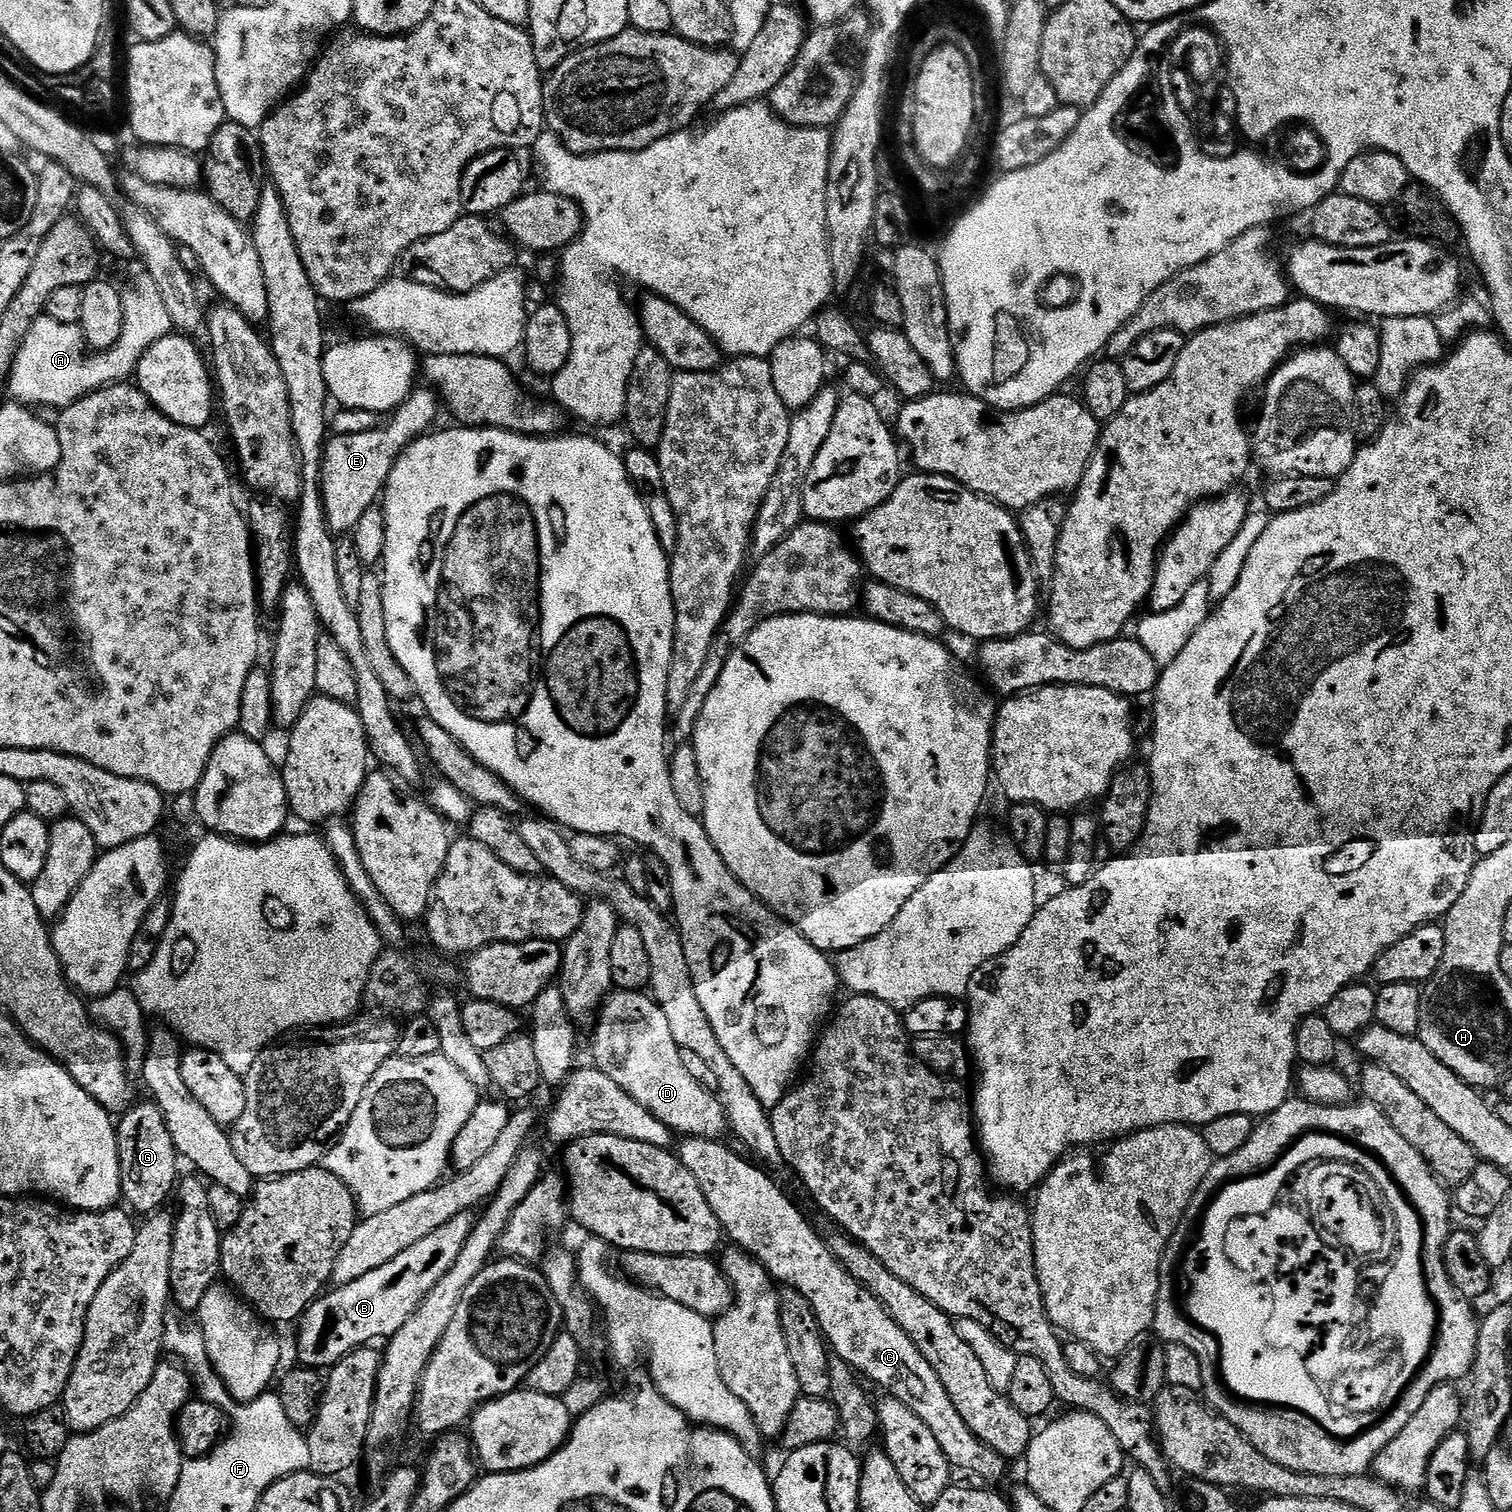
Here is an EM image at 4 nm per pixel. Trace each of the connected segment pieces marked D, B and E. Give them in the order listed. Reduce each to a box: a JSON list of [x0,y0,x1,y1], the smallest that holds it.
[[592,991,729,1140],[296,1212,473,1370],[320,387,442,534]]

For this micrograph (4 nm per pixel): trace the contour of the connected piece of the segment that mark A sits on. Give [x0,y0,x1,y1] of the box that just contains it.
[8,272,174,410]

